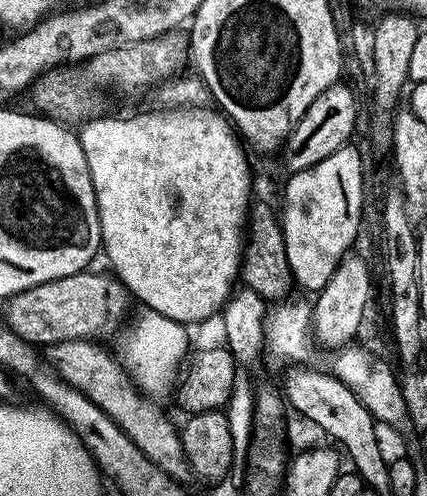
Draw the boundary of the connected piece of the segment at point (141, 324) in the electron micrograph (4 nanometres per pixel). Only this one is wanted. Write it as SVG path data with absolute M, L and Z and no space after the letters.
M143 311L127 337L126 372L144 394L152 393L155 397L163 397L174 387L179 364L186 359L187 349L189 350L189 342L184 326L160 313Z

